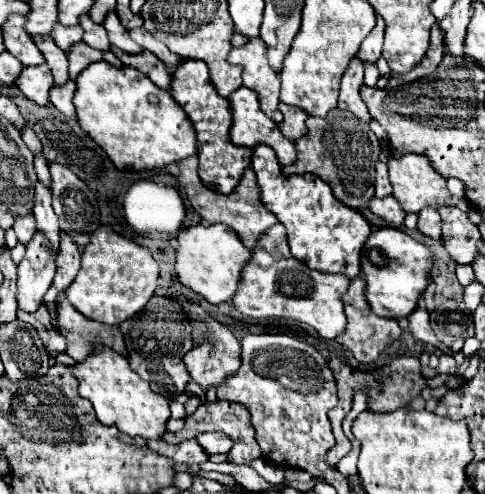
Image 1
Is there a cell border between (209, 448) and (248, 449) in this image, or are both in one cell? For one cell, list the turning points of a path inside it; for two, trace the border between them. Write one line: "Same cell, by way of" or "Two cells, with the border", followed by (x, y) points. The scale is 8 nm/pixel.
Two cells, with the border (196, 439), (204, 432), (223, 432), (233, 442), (232, 448), (227, 453)

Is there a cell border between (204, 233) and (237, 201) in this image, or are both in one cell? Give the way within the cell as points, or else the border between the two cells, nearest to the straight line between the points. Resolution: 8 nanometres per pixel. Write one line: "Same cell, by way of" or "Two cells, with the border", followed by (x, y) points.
Two cells, with the border (202, 222), (226, 224), (226, 226), (229, 226), (236, 232), (244, 246), (251, 251)

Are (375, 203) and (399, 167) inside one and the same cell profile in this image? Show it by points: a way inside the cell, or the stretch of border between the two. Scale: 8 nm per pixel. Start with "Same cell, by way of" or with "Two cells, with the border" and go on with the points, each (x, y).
Two cells, with the border (392, 195), (394, 196), (394, 198), (396, 198), (396, 200), (398, 200), (398, 202), (400, 202), (400, 206), (407, 213)

